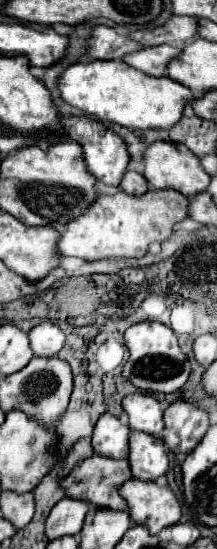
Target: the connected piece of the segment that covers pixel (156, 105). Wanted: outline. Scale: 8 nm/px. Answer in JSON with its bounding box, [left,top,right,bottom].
[60,60,194,128]

